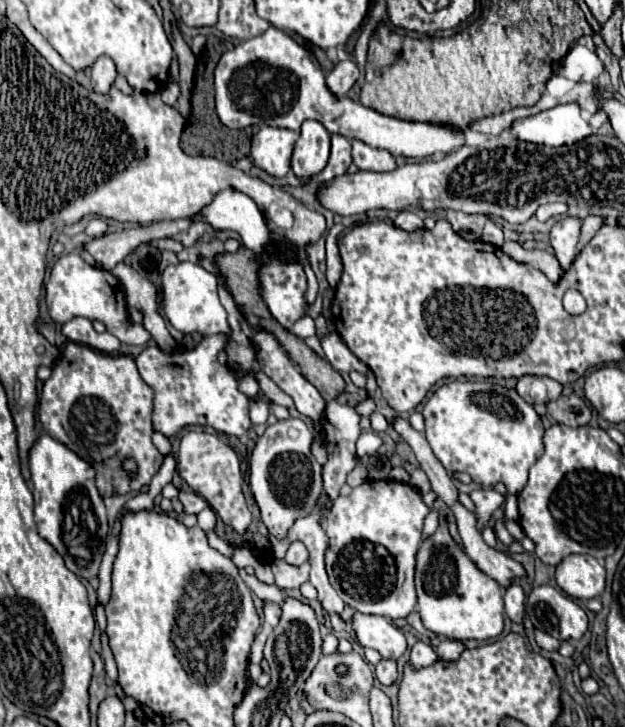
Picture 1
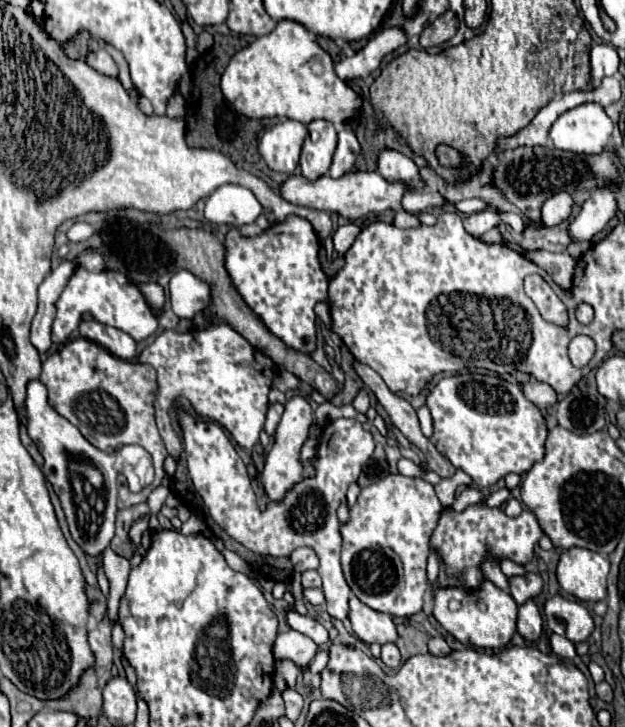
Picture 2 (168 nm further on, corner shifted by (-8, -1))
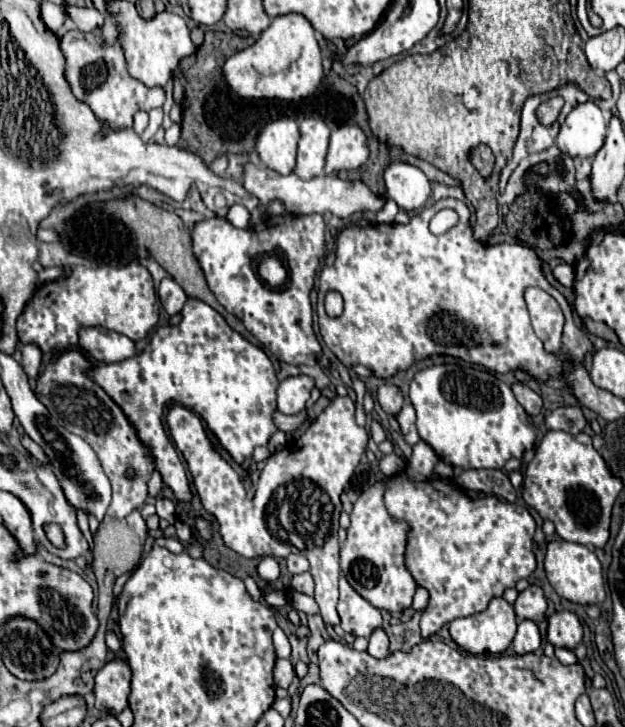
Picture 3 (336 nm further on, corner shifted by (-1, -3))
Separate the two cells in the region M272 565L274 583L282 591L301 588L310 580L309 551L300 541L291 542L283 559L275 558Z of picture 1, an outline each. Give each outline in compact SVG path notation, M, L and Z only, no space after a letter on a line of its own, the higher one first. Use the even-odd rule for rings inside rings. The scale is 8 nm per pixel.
M300 541L291 542L283 559L286 563L294 566L305 564L305 562L310 560L308 548Z
M275 558L271 565L274 583L282 591L301 588L302 584L310 580L310 560L300 566L294 566L286 563L284 559Z

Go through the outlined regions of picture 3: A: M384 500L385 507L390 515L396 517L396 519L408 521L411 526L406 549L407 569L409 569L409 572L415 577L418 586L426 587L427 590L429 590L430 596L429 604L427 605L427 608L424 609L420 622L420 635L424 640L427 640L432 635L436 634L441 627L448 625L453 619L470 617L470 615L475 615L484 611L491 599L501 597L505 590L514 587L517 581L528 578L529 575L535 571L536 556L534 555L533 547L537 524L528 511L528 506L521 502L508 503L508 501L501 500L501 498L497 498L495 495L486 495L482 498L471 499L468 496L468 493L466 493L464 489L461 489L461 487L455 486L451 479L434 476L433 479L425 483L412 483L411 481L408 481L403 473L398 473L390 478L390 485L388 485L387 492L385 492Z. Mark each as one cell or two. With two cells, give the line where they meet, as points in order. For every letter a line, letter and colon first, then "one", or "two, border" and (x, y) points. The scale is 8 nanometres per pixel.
A: one

